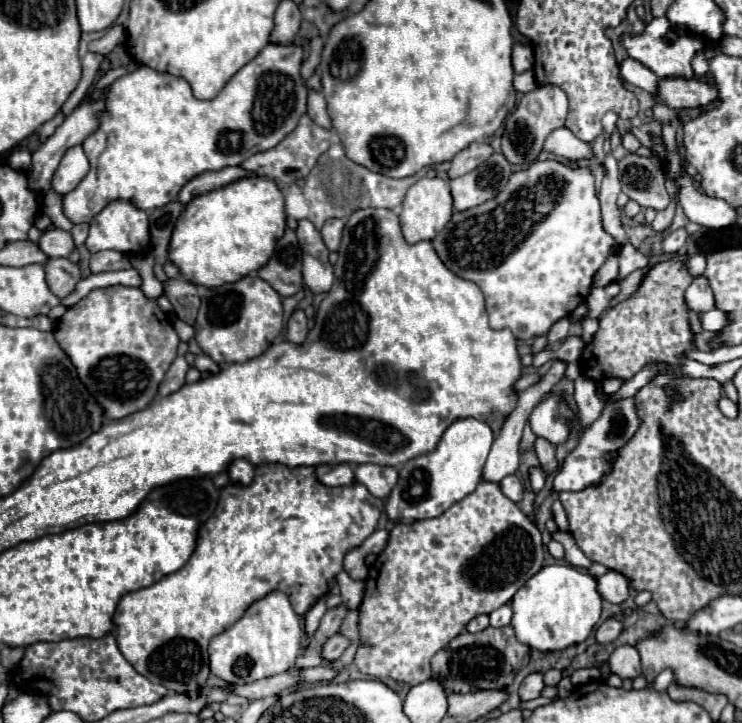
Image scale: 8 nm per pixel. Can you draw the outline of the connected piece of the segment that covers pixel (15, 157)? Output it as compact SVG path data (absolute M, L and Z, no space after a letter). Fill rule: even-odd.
M22 149L16 152L13 152L8 160L7 163L16 170L27 170L29 168L29 162L31 165L32 161L32 154L31 152L27 151L27 149Z

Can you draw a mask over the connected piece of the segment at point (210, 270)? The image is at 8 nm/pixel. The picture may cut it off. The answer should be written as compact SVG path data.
M256 175L242 177L194 197L184 207L172 233L170 261L178 265L184 279L206 287L220 287L264 267L284 229L284 195L276 181Z

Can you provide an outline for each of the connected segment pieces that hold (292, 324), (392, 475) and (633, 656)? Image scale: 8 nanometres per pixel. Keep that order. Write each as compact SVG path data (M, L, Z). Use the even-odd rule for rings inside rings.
M296 309L292 313L292 317L288 319L288 329L286 329L286 337L292 343L302 343L308 335L308 327L306 327L306 315L302 309Z
M368 463L368 465L358 465L354 471L354 483L366 485L366 489L378 499L386 499L396 481L398 473L394 467L380 467Z
M620 645L612 651L610 659L608 659L610 671L620 675L622 679L636 679L642 671L640 671L640 655L636 651L636 647L632 645Z

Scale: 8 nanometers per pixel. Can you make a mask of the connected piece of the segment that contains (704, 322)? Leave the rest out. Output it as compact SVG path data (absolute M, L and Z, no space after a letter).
M720 309L698 313L698 319L700 319L702 329L706 329L706 331L720 331L726 325L726 313Z

